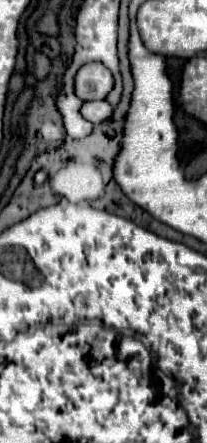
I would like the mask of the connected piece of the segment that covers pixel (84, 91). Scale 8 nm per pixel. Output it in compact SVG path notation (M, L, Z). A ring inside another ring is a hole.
M91 61L83 65L75 75L75 95L79 95L81 101L105 99L111 87L113 87L113 75L103 63Z

